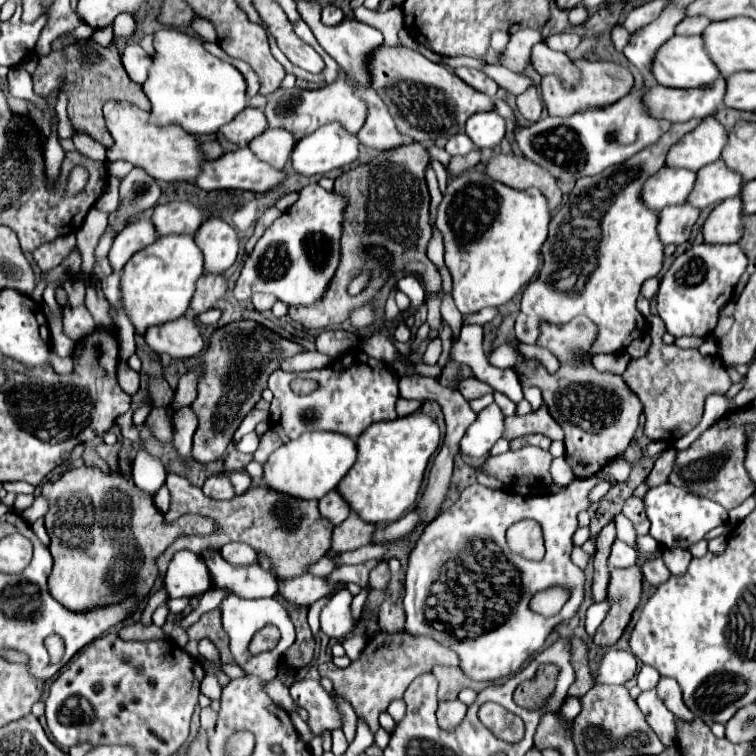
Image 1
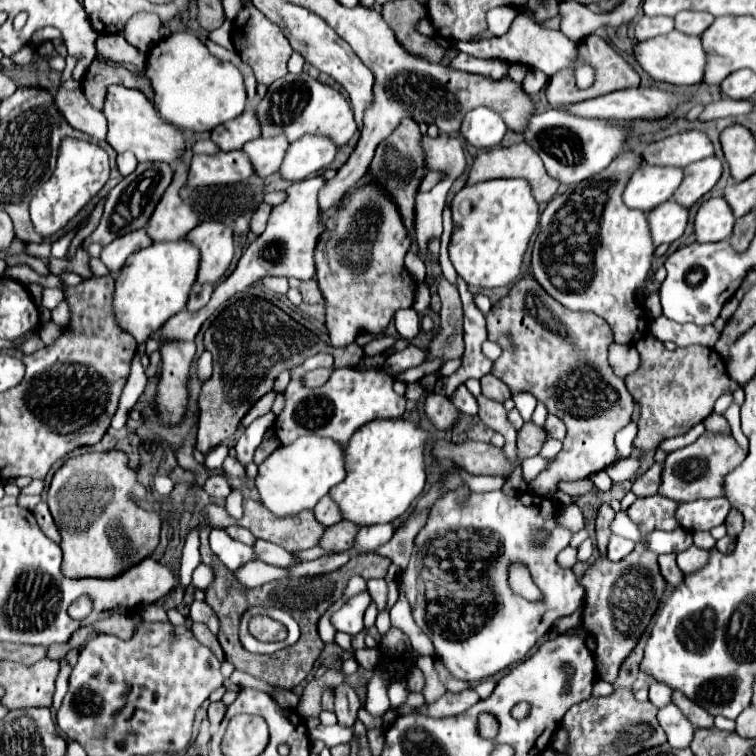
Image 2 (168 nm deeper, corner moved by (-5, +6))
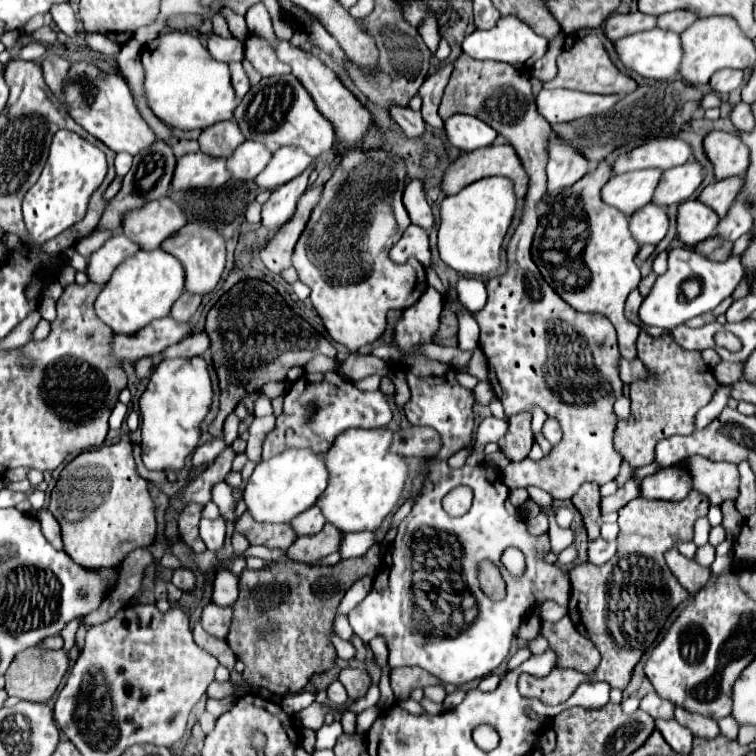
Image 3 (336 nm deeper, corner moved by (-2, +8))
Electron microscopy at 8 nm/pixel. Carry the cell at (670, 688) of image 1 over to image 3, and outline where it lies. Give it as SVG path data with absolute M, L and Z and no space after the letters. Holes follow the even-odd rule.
M676 708L674 716L684 728L688 728L698 738L716 738L720 734L718 724L712 718L706 718L700 714L690 714L690 712L684 712L682 708Z

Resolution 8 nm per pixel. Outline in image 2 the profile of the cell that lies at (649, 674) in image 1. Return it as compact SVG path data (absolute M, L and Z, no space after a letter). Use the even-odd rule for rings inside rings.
M653 682L649 686L649 700L659 708L659 706L665 706L667 702L671 702L671 688L663 682Z

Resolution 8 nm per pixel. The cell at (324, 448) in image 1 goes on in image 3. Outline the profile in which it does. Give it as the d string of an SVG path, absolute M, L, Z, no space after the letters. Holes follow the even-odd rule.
M290 448L270 460L262 460L254 468L244 488L246 510L256 522L288 524L292 518L296 518L316 502L316 498L326 490L326 484L328 484L328 470L324 466L322 456L308 450Z

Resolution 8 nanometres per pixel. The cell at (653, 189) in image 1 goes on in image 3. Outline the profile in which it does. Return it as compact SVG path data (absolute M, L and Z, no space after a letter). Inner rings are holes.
M656 168L612 176L604 184L600 196L608 206L618 208L626 216L632 216L636 210L640 210L652 200L652 194L656 190L660 176L662 176L662 170L656 170Z

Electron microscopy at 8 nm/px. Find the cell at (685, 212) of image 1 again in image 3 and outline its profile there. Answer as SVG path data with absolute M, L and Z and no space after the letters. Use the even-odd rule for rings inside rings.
M646 204L640 208L640 212L634 212L630 216L628 228L632 238L642 246L642 244L652 244L656 246L668 232L668 216L666 210L656 206L656 204Z

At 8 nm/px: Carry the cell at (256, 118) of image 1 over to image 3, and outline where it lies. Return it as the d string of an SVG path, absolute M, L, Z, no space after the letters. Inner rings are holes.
M232 120L218 122L198 136L200 152L212 156L212 158L230 158L232 152L244 142L244 136L240 128Z

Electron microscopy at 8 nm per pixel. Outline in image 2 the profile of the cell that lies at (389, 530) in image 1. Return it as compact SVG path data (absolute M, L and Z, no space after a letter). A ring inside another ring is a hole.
M373 524L373 526L363 526L359 530L359 538L355 544L355 550L375 550L379 544L389 542L389 538L393 536L393 524Z

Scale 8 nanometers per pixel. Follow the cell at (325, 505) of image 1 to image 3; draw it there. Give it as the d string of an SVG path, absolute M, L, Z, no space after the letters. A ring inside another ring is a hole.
M318 506L308 508L308 512L302 512L300 516L296 516L296 520L290 522L292 530L296 532L296 536L306 536L306 534L316 534L322 530L322 526L326 524L322 512Z

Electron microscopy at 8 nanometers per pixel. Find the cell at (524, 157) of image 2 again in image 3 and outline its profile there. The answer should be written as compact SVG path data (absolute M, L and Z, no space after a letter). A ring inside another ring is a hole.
M502 144L502 146L486 146L486 148L478 148L474 152L468 152L468 154L462 154L458 156L444 172L442 176L442 192L444 194L458 194L464 186L480 180L480 178L486 178L486 176L504 176L504 178L510 178L512 184L514 184L514 192L518 198L524 198L526 190L528 190L528 174L524 172L522 164L518 162L520 158L516 156L514 148L510 144Z

